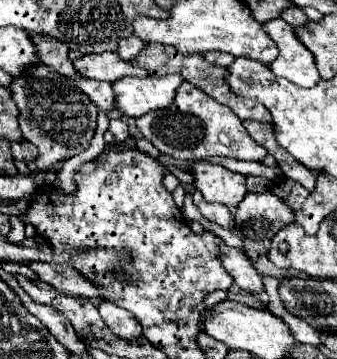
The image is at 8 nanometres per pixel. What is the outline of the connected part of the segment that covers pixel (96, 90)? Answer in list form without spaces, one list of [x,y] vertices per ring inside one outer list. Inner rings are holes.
[[[73,77],[73,81],[79,85],[83,93],[89,95],[89,99],[103,111],[113,111],[115,109],[115,97],[111,91],[111,83],[99,83],[99,81],[87,81],[83,77]]]

